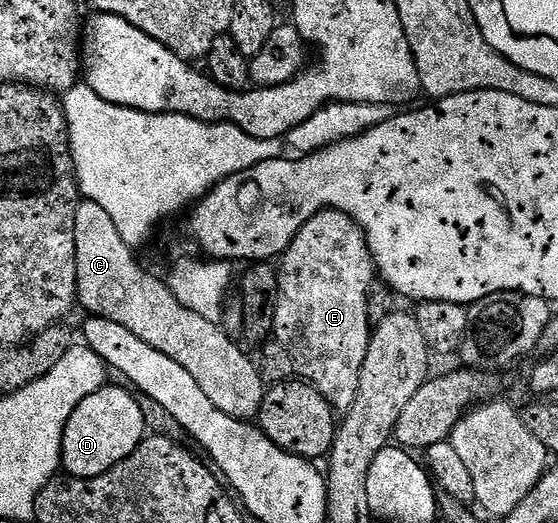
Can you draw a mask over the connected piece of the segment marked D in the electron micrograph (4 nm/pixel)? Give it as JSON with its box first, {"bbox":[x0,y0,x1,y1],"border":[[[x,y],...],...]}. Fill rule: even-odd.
{"bbox":[61,383,148,477],"border":[[[114,383],[98,389],[93,395],[81,399],[77,411],[69,415],[69,423],[63,428],[63,460],[61,469],[68,477],[96,477],[109,467],[117,467],[121,459],[133,455],[133,451],[148,432],[139,397],[130,388],[118,389]]]}

